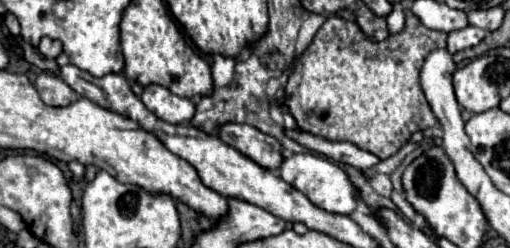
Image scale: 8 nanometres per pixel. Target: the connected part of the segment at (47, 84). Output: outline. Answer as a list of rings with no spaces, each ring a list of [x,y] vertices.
[[[42,72],[36,78],[34,86],[36,86],[38,94],[42,96],[42,100],[50,106],[68,106],[80,98],[62,78],[58,78],[50,72]]]

